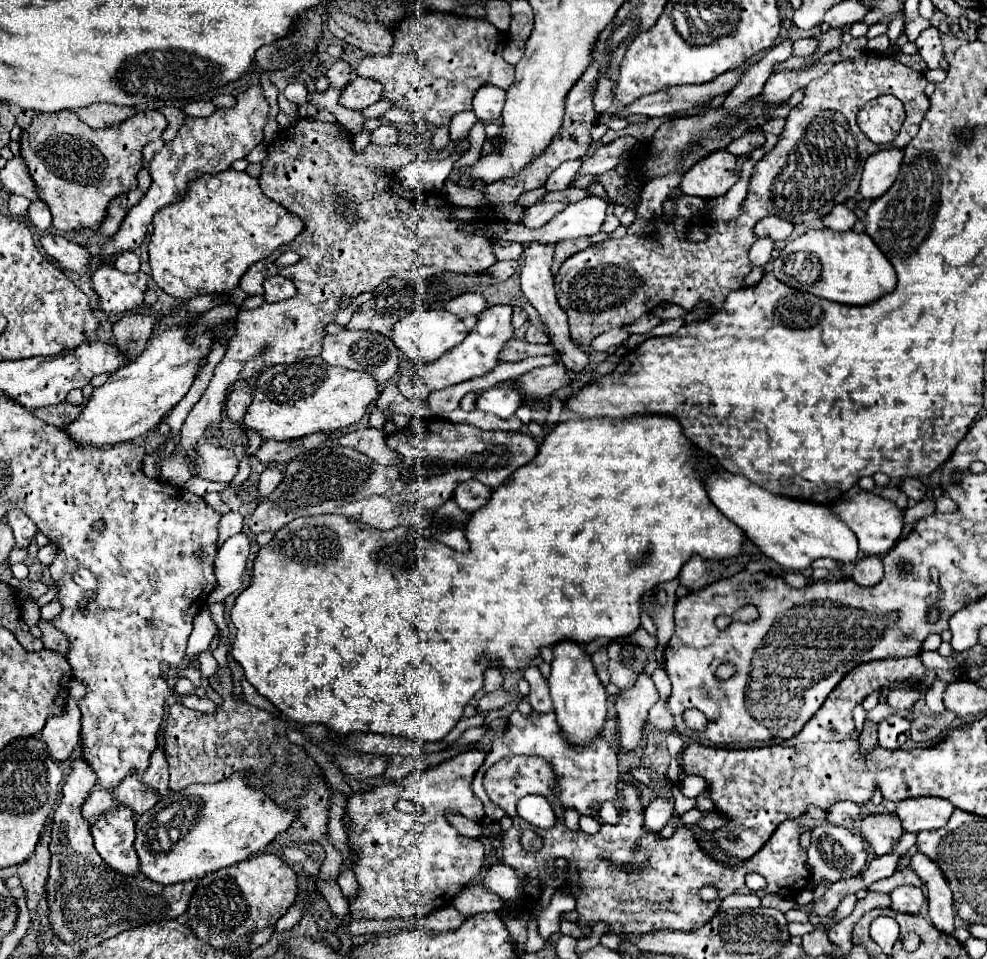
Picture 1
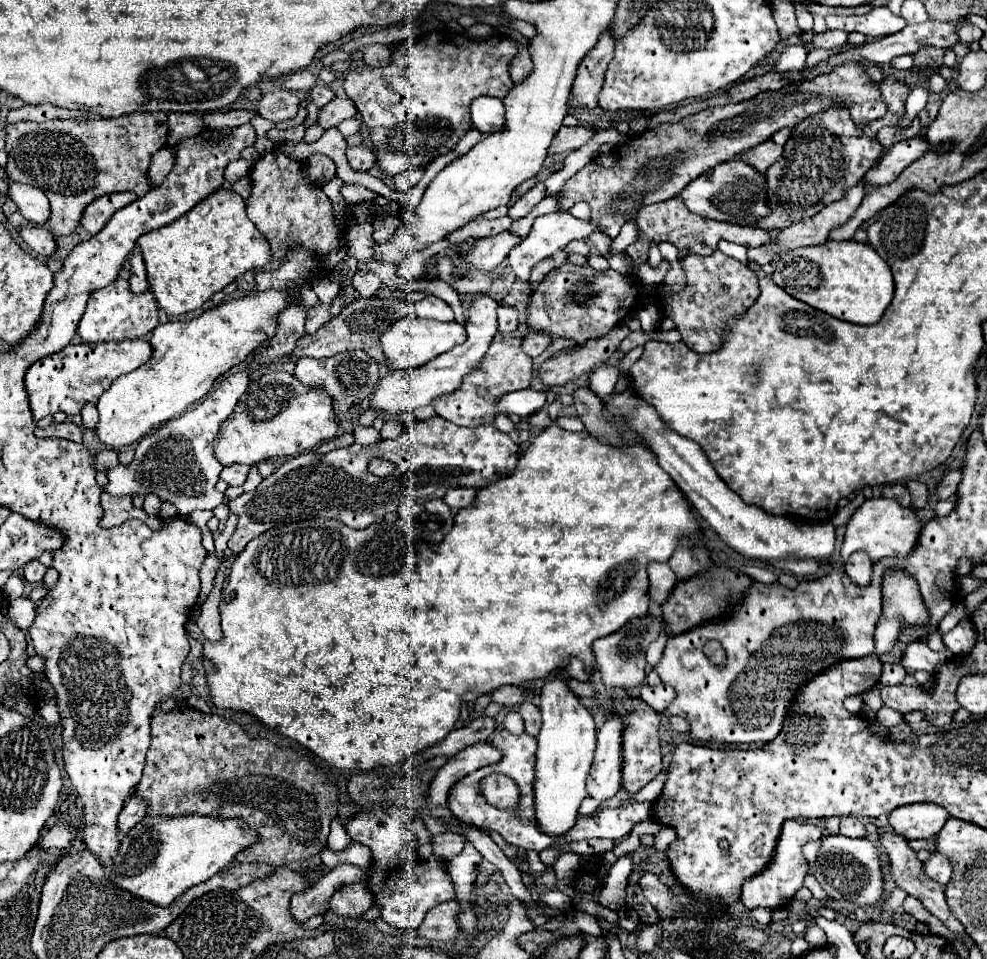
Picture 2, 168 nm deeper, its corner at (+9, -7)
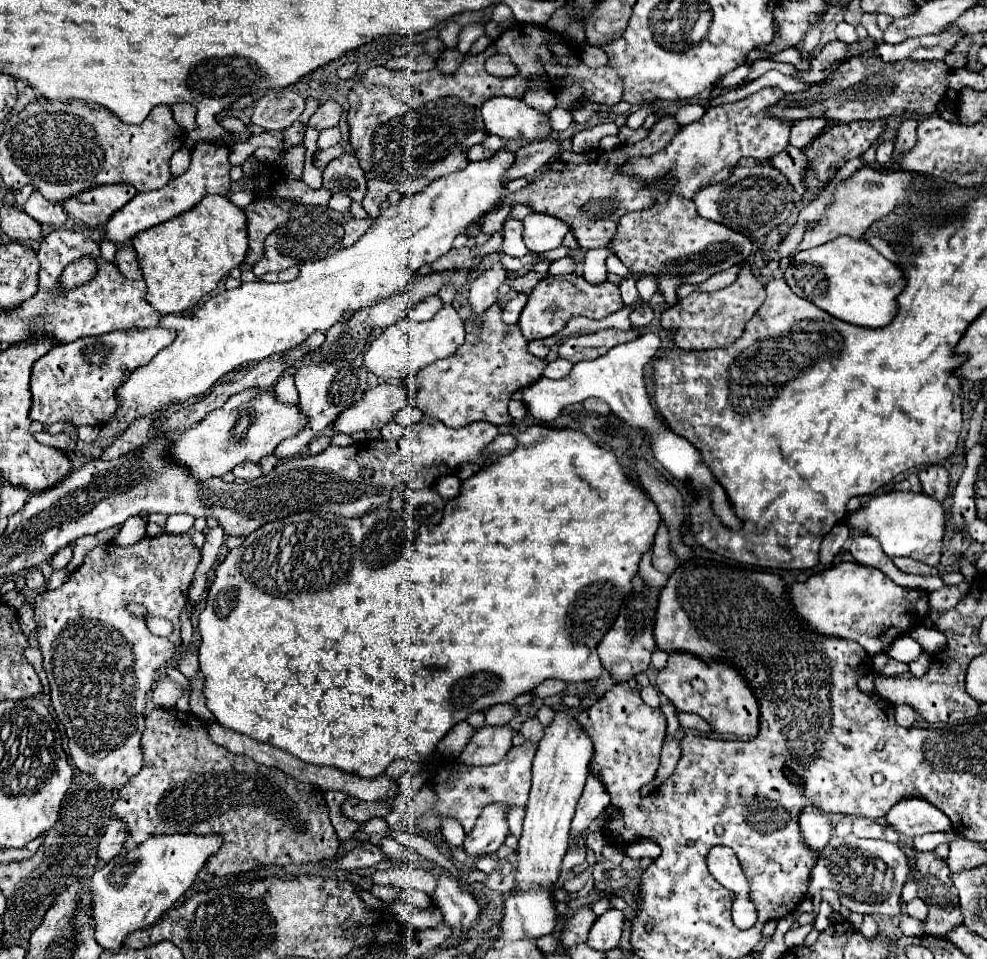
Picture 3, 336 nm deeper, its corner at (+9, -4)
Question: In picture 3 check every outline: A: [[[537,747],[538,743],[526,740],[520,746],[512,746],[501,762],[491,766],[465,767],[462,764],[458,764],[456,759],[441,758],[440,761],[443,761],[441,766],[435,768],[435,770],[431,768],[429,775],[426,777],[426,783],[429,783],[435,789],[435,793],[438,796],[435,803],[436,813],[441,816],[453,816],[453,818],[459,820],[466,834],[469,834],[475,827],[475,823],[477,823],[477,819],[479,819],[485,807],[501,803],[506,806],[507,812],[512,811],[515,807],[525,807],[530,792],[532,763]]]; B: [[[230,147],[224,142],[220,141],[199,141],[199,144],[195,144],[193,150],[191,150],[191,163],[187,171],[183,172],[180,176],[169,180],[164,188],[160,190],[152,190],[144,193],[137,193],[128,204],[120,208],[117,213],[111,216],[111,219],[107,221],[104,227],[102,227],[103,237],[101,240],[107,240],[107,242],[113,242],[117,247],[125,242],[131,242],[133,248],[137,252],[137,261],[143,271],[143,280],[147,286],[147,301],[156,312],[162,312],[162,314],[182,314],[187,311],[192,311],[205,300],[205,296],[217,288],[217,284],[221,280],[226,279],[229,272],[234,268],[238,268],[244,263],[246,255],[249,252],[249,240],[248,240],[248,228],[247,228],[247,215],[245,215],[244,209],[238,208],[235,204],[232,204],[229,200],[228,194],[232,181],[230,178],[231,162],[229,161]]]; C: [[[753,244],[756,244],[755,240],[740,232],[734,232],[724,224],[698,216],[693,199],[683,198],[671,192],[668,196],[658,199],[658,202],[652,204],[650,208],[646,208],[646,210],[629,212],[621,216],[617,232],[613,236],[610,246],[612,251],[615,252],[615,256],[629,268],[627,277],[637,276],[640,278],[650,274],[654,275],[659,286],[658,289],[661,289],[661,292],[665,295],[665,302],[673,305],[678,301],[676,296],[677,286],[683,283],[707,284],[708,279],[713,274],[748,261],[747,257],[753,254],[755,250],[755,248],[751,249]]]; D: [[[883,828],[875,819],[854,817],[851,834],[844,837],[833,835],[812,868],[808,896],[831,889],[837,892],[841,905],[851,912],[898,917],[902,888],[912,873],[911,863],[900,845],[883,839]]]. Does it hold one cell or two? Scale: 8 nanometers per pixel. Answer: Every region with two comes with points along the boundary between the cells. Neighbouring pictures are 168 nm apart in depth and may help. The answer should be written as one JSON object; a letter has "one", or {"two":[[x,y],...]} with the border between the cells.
{"A":"one","B":{"two":[[227,195],[205,195],[188,210],[179,213],[171,219],[142,229],[130,241]]},"C":"one","D":{"two":[[852,833],[858,837],[882,839]]}}

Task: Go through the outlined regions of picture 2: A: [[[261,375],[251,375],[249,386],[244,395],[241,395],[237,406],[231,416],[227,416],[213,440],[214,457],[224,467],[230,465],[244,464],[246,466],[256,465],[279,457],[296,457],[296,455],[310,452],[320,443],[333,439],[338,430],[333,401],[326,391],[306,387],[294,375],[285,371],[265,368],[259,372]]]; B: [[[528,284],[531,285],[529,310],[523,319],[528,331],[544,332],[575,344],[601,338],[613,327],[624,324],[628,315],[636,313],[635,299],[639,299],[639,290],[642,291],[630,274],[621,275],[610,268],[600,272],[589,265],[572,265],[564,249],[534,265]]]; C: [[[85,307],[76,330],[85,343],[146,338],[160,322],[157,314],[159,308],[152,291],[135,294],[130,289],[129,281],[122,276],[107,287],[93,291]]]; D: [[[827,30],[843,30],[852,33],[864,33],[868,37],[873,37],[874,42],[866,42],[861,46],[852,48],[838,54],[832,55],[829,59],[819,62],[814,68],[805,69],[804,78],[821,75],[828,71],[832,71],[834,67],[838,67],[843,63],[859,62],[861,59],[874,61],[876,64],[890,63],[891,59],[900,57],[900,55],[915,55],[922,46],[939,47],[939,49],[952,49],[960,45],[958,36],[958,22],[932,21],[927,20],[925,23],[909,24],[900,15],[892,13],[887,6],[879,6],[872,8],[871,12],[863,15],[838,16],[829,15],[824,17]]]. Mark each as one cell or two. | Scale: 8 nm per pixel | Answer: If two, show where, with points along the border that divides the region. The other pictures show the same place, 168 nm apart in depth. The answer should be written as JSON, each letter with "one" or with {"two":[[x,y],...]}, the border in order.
{"A":"one","B":{"two":[[567,262],[556,266],[538,282],[531,285]]},"C":"one","D":{"two":[[908,25],[896,33],[879,37],[876,40]]}}

